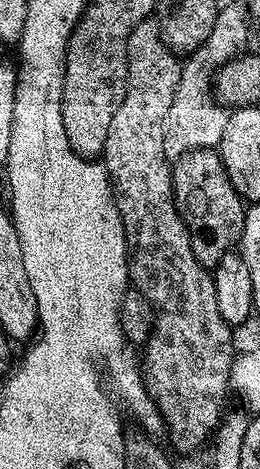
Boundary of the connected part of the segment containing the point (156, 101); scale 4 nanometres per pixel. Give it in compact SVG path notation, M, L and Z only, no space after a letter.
M145 19L134 27L128 40L126 95L122 107L118 107L114 119L110 119L110 135L106 135L102 164L108 170L112 196L116 199L128 238L128 276L135 292L146 295L156 312L156 327L142 349L144 387L156 404L163 428L168 428L173 447L180 453L192 453L199 445L209 444L225 412L224 400L228 393L230 397L232 379L234 329L222 319L222 311L218 311L218 295L214 291L211 272L198 263L190 247L188 228L184 226L176 191L172 188L172 165L163 151L163 124L178 91L181 66L181 58L160 38L160 24L156 20Z

